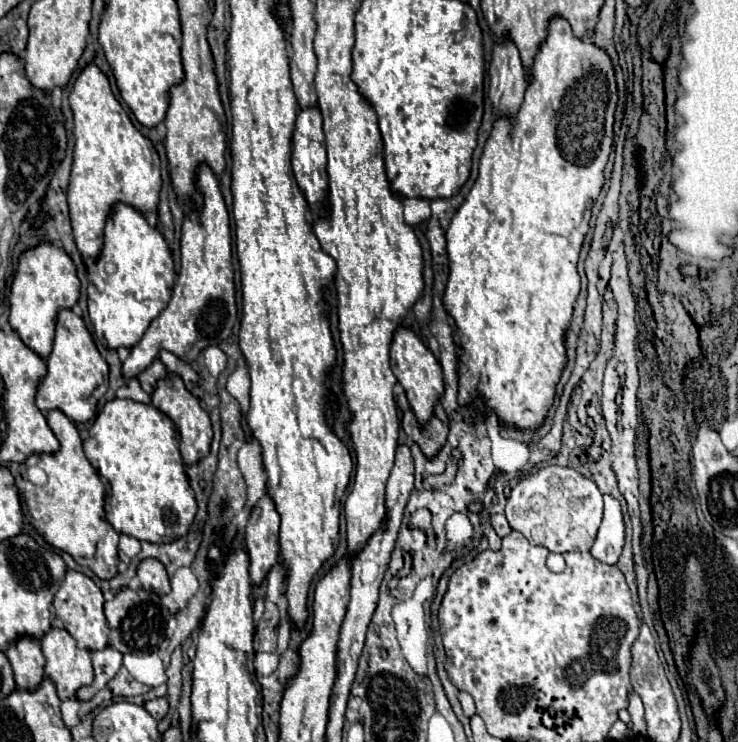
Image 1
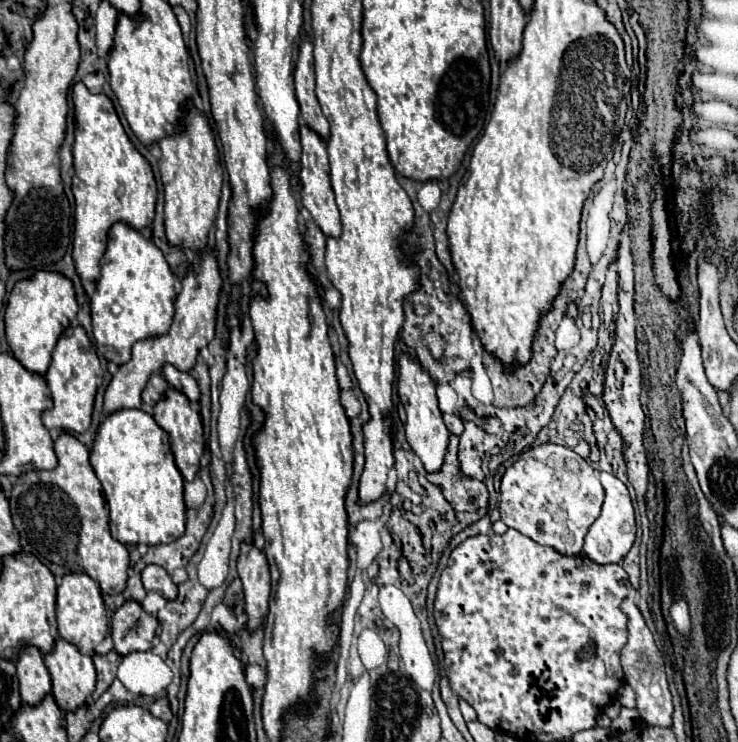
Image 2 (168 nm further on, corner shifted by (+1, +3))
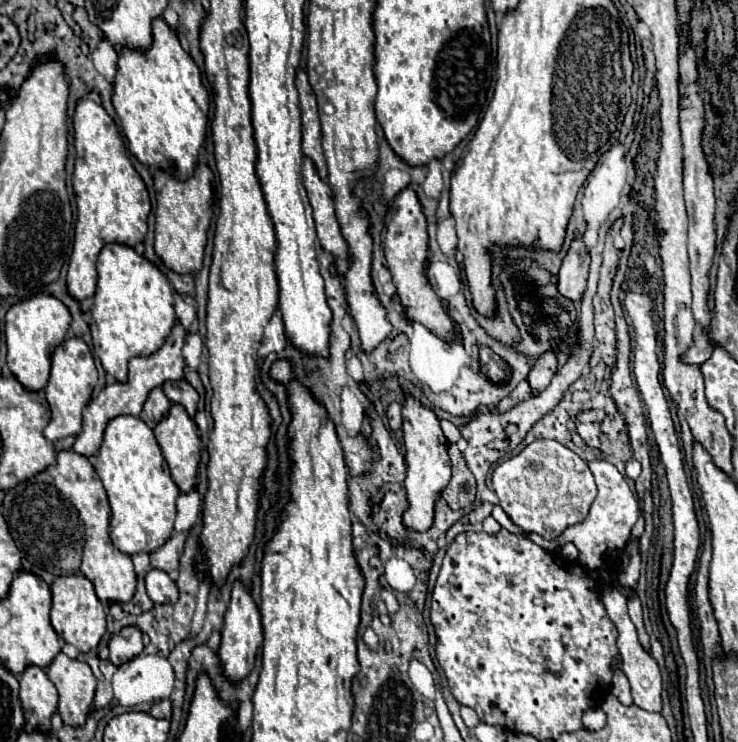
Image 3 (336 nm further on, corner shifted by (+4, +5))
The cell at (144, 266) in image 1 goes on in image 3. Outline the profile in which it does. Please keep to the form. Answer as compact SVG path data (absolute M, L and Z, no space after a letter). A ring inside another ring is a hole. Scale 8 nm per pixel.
M118 242L106 244L98 256L98 288L90 316L94 350L104 370L124 382L128 376L128 360L156 352L170 334L176 322L174 288L158 266L136 254L132 246Z

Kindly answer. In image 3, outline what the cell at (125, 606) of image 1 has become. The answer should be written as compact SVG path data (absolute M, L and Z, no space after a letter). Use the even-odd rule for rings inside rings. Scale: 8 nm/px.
M126 626L112 636L112 640L108 642L108 648L110 648L110 662L120 666L128 658L134 658L144 650L142 632L136 626Z

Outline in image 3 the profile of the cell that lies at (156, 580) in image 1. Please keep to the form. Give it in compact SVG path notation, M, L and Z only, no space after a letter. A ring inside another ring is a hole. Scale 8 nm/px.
M152 568L146 574L146 590L154 604L174 604L178 600L178 588L164 570Z

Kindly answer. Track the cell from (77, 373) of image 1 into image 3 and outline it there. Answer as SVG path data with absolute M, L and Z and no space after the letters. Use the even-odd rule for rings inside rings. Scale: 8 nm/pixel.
M76 336L64 340L52 354L52 372L50 372L50 380L44 388L46 400L50 404L50 412L52 412L52 418L50 418L48 426L44 428L44 436L48 440L54 442L58 438L80 434L82 410L88 404L96 382L98 382L98 370L94 366L94 358L92 358L88 344Z

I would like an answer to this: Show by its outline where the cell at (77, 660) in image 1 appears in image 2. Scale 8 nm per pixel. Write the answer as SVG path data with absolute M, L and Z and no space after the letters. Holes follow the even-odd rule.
M57 640L55 650L45 654L45 666L53 680L53 698L63 712L75 712L93 694L97 682L93 660L73 644Z

